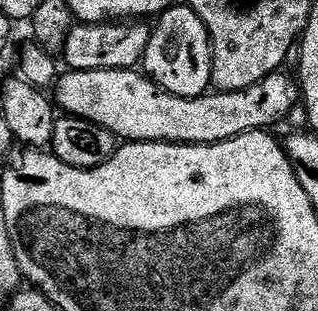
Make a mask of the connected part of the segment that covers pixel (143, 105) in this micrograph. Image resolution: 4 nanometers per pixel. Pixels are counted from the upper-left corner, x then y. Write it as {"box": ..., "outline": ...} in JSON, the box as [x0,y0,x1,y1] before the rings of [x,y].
{"box":[54,68,302,144],"outline":[[[136,68],[78,70],[77,72],[68,70],[65,71],[54,84],[54,91],[56,90],[56,96],[54,95],[54,100],[61,109],[63,109],[62,107],[65,108],[63,111],[67,113],[67,115],[77,116],[79,120],[89,120],[90,122],[94,122],[124,142],[163,142],[165,144],[220,144],[223,140],[232,140],[235,138],[235,136],[241,136],[247,132],[258,132],[261,130],[275,129],[275,124],[282,123],[283,120],[286,119],[287,116],[295,110],[296,104],[298,108],[298,105],[302,100],[302,89],[298,83],[297,77],[295,75],[287,76],[286,73],[287,71],[284,70],[272,72],[266,78],[262,78],[262,82],[258,82],[254,86],[243,88],[237,92],[222,92],[219,90],[212,90],[203,96],[175,96],[173,92],[168,92],[164,88],[160,87],[160,85],[155,84],[149,76],[147,76],[143,71],[137,70]]]}

